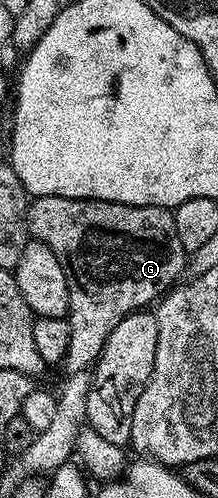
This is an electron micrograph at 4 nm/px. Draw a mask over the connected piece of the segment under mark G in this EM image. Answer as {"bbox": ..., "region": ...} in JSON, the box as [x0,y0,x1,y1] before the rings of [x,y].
{"bbox":[27,195,189,376],"region":[[[41,195],[30,200],[27,230],[31,239],[39,239],[49,245],[53,253],[57,253],[57,261],[61,261],[65,269],[69,285],[69,309],[65,318],[71,325],[71,341],[61,367],[68,376],[94,368],[111,330],[126,315],[150,308],[172,290],[180,282],[189,258],[189,253],[177,237],[174,214],[166,207],[134,207],[100,199]]]}

